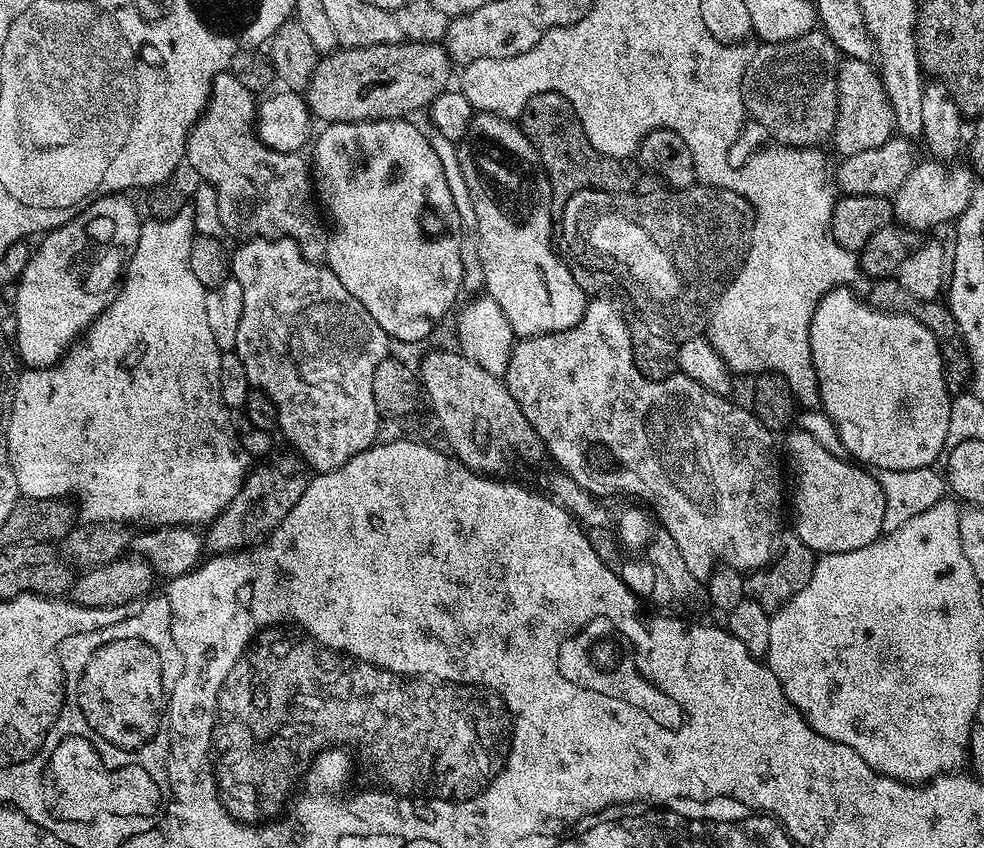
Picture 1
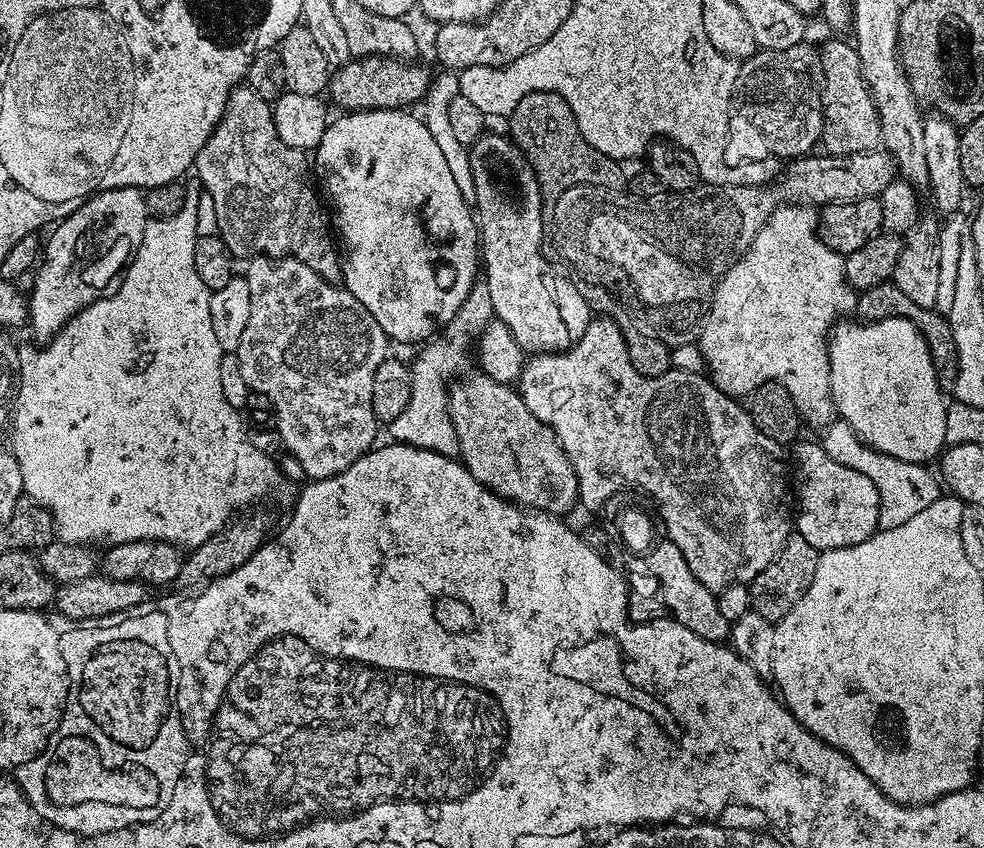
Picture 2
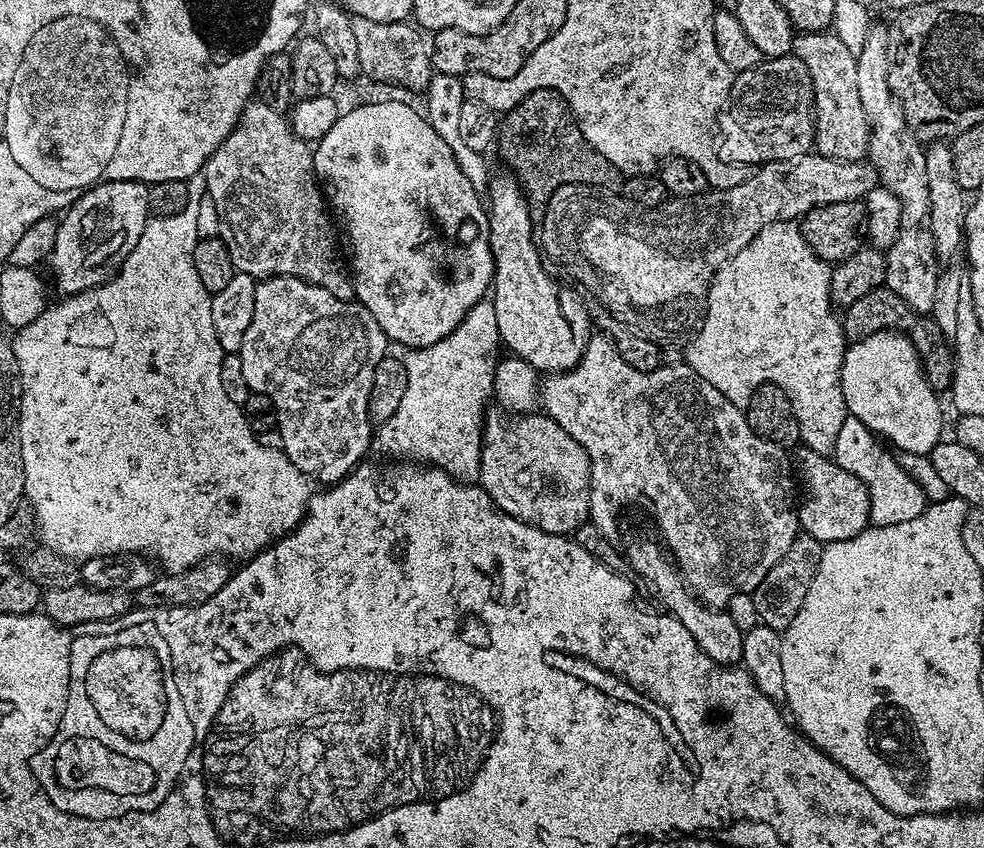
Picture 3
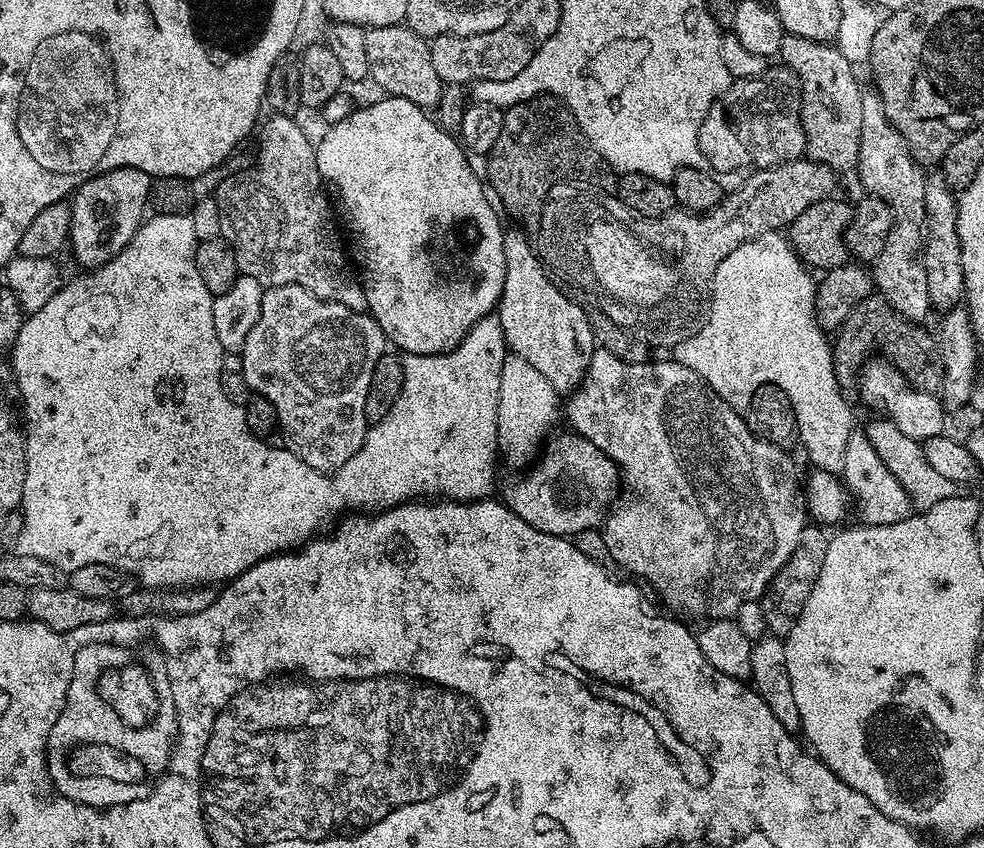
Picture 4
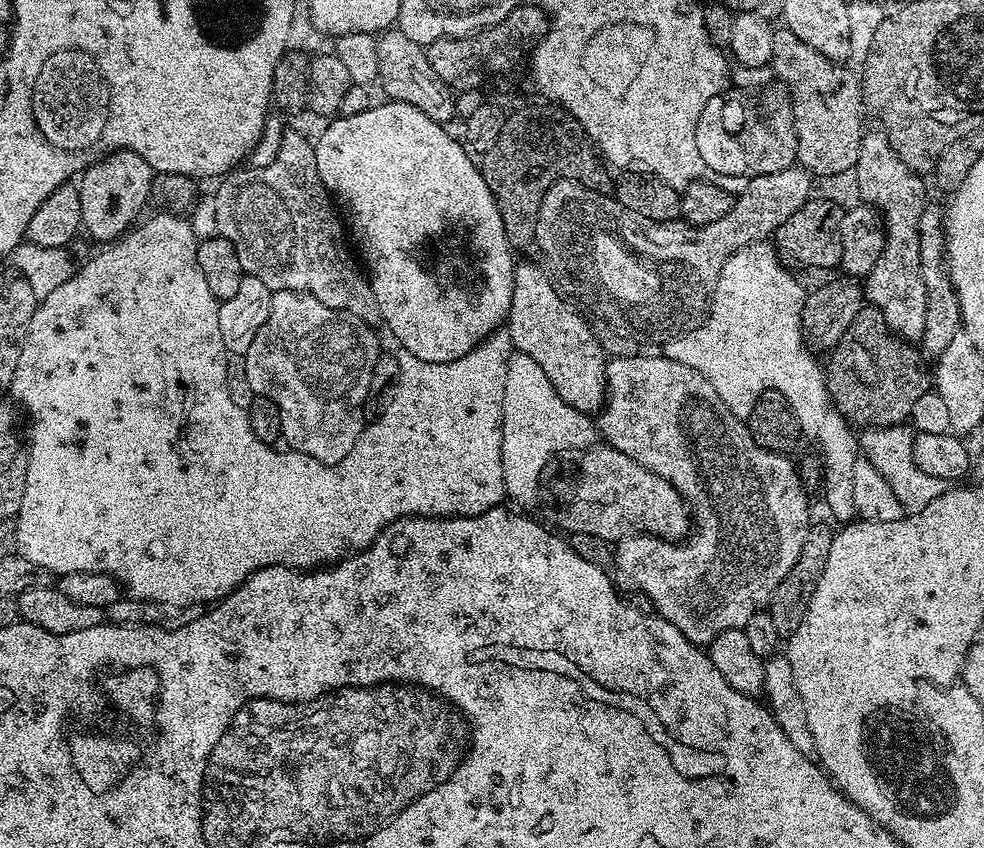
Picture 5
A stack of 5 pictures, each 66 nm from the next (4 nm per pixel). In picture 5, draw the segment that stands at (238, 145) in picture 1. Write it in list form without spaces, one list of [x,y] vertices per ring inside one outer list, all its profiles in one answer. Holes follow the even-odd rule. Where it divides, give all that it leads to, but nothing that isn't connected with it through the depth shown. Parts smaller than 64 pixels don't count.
[[[288,132],[280,140],[276,157],[265,168],[240,171],[227,173],[217,183],[221,184],[214,189],[214,195],[218,210],[218,233],[231,242],[234,250],[238,250],[238,262],[242,262],[244,274],[258,278],[273,292],[307,292],[309,296],[318,298],[318,302],[334,310],[349,312],[365,324],[375,325],[380,320],[380,311],[374,298],[372,281],[358,267],[353,253],[344,249],[346,228],[328,187],[318,174],[313,141],[307,140],[300,132]]]

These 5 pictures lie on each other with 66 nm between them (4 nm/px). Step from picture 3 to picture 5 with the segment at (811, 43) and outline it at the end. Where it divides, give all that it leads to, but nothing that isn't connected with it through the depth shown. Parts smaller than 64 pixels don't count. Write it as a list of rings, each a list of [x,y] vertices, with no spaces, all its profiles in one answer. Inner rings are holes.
[[[787,30],[774,31],[774,54],[770,67],[773,77],[790,97],[798,138],[796,158],[799,167],[816,178],[853,171],[866,128],[866,109],[857,73],[844,68],[848,66],[843,63],[818,54],[814,46],[806,46],[798,34]]]

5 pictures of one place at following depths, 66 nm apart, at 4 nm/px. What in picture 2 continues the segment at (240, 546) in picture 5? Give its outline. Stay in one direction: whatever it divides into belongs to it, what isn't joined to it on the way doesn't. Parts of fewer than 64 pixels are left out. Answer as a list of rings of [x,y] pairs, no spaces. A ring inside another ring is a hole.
[[[189,187],[184,193],[184,205],[182,210],[178,210],[178,214],[149,219],[142,234],[142,242],[133,252],[122,273],[122,279],[111,294],[101,296],[89,308],[83,308],[78,314],[71,316],[56,331],[51,341],[40,346],[40,349],[35,348],[35,343],[20,348],[20,375],[14,389],[14,427],[10,432],[12,453],[18,458],[18,470],[22,470],[23,495],[35,500],[41,508],[48,509],[48,513],[52,515],[55,535],[67,544],[111,546],[139,540],[161,540],[181,549],[191,550],[224,531],[224,527],[234,516],[232,504],[248,504],[251,500],[260,500],[280,480],[275,462],[264,456],[262,449],[252,445],[245,417],[237,408],[230,406],[230,402],[226,402],[226,397],[222,395],[220,367],[226,354],[218,346],[218,337],[210,322],[212,292],[202,282],[202,278],[198,278],[198,270],[194,270],[194,242],[198,235],[196,227],[200,193],[199,187]],[[477,285],[468,296],[463,308],[458,310],[458,314],[454,314],[452,321],[443,325],[439,335],[427,341],[419,349],[421,352],[417,354],[416,361],[411,361],[410,364],[412,370],[410,402],[406,410],[402,410],[402,414],[398,414],[398,418],[394,418],[387,425],[388,432],[392,435],[389,437],[393,441],[409,444],[415,448],[425,448],[431,452],[441,452],[443,456],[455,457],[459,453],[458,438],[454,434],[454,426],[448,413],[450,381],[457,374],[463,373],[465,371],[463,368],[471,360],[473,363],[474,345],[493,316],[487,285]]]

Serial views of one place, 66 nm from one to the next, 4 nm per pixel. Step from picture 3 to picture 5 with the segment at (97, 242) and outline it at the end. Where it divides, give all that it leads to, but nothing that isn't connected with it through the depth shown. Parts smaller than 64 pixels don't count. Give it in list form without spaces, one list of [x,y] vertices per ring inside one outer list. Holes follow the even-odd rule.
[[[111,152],[97,164],[85,168],[78,176],[83,231],[88,231],[96,240],[104,240],[100,242],[120,239],[141,219],[140,211],[150,200],[153,175],[152,167],[133,152]]]

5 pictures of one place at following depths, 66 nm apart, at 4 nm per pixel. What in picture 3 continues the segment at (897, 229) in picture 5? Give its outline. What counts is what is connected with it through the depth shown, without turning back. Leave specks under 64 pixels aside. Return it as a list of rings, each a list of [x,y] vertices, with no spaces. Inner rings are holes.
[[[880,22],[873,23],[866,34],[866,42],[856,58],[858,66],[858,94],[862,97],[862,110],[866,110],[868,119],[868,155],[867,159],[874,166],[876,179],[902,206],[902,222],[894,242],[886,249],[886,278],[884,287],[894,290],[902,302],[917,314],[931,313],[934,298],[938,290],[940,272],[936,263],[936,243],[930,228],[930,182],[926,182],[926,148],[925,145],[912,133],[912,128],[902,114],[902,106],[898,98],[890,90],[888,81],[888,30]]]

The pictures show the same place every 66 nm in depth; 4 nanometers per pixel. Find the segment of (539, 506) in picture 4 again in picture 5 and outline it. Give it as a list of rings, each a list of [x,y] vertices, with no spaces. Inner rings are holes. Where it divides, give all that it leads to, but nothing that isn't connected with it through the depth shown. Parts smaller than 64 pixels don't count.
[[[593,446],[579,453],[580,473],[572,484],[572,489],[564,496],[564,509],[560,512],[560,524],[565,533],[581,532],[594,534],[609,542],[619,542],[629,534],[657,536],[659,540],[680,542],[689,535],[694,520],[690,515],[690,505],[679,490],[666,478],[646,470],[634,458],[607,446]]]

